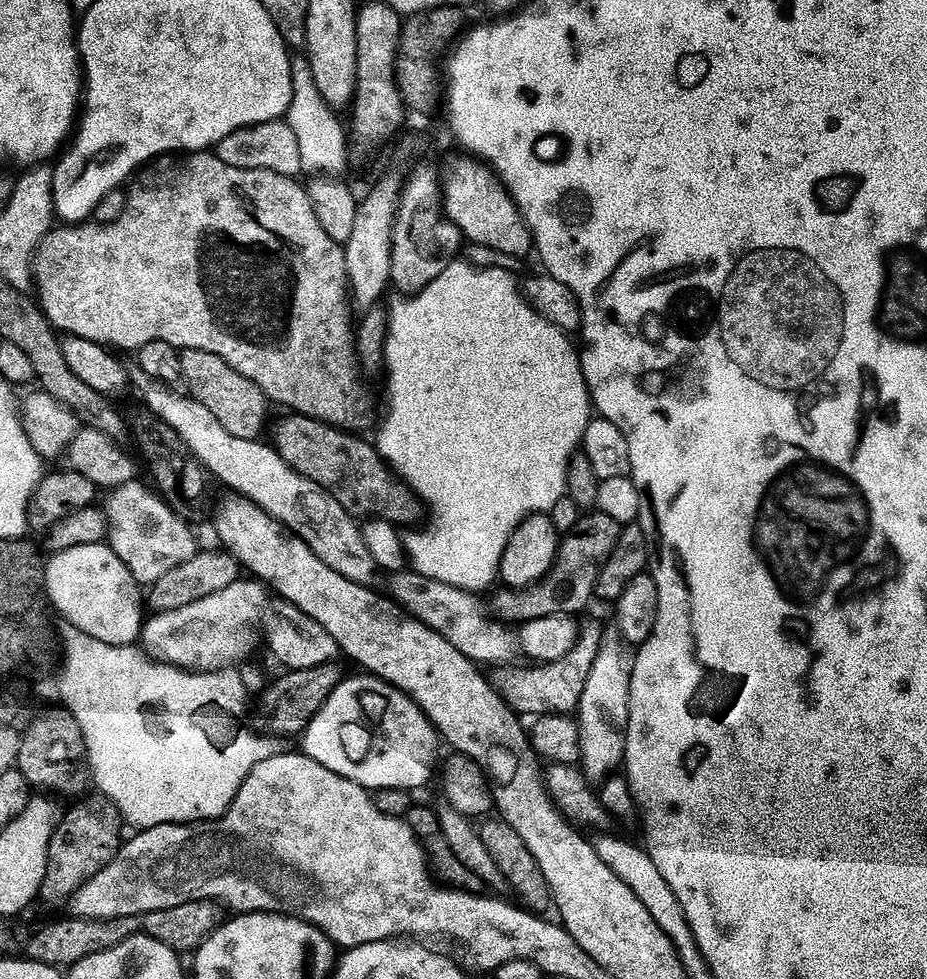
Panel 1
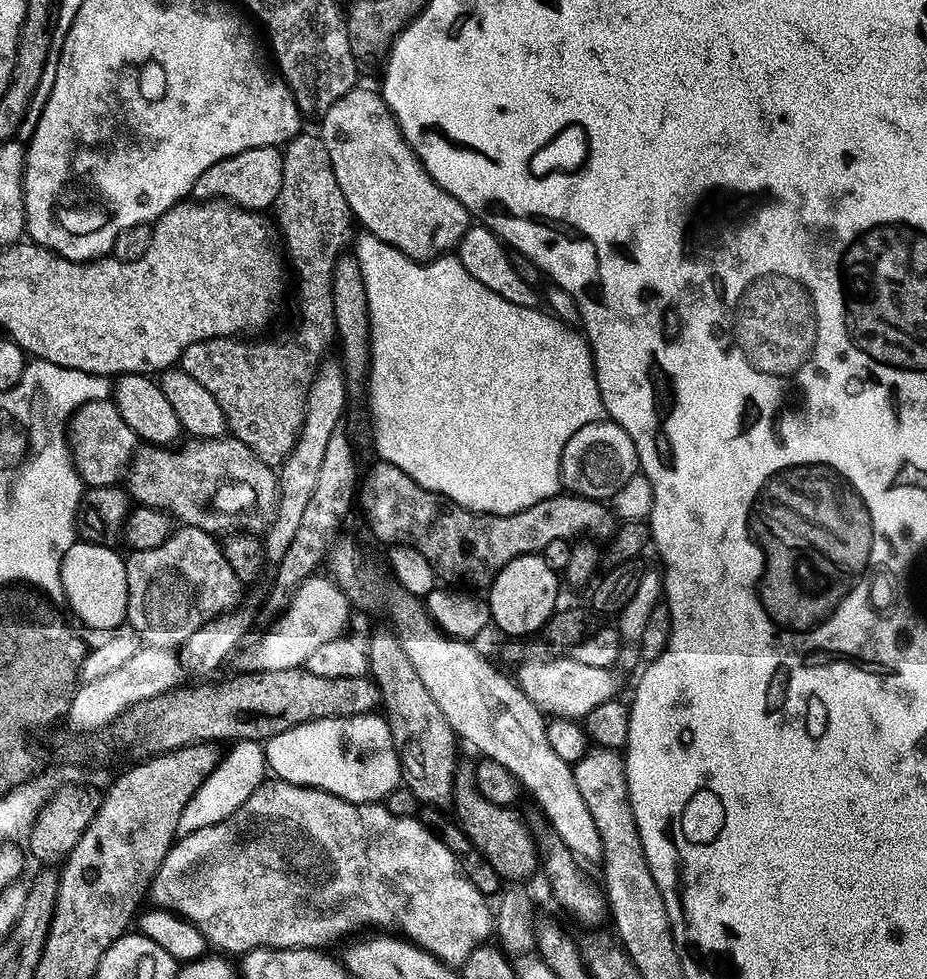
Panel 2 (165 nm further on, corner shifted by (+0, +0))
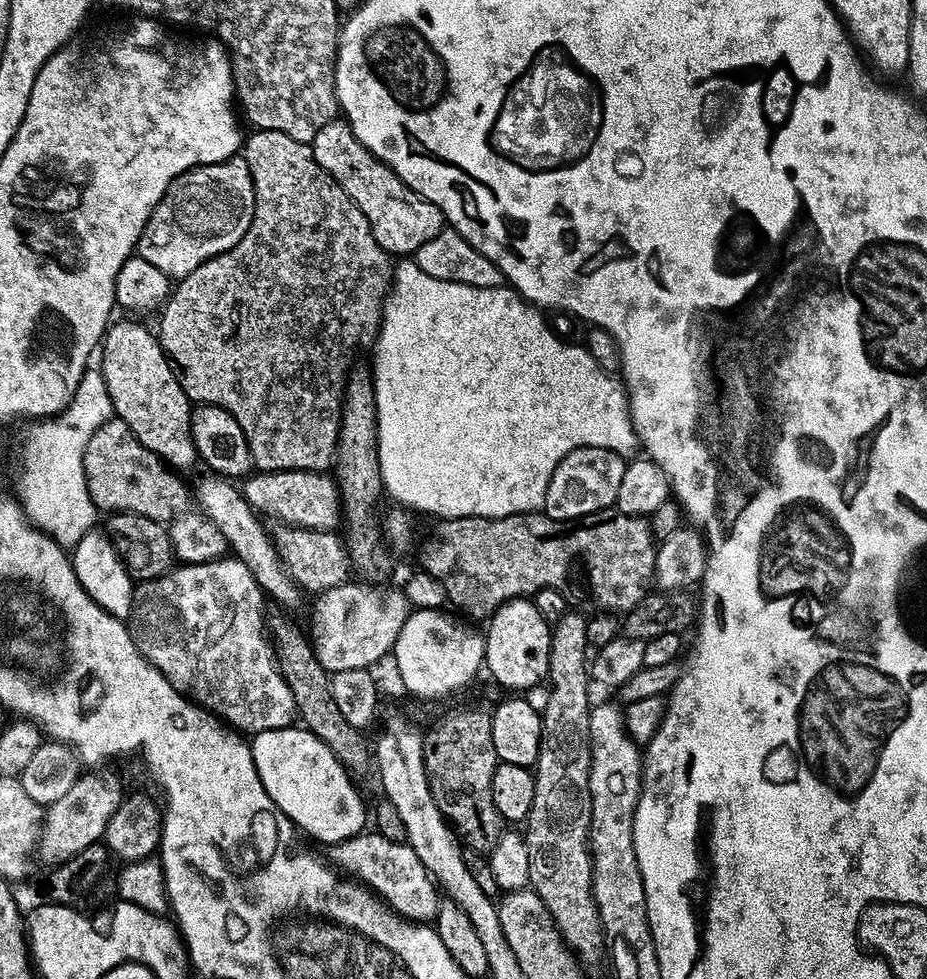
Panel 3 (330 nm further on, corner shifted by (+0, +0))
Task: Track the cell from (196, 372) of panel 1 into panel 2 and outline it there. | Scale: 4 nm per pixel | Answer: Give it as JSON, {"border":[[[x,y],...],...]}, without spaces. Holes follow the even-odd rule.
{"border":[[[308,130],[301,131],[300,135],[283,145],[282,151],[282,184],[274,205],[277,224],[275,227],[278,232],[280,227],[280,232],[284,235],[282,248],[286,253],[287,263],[300,279],[296,284],[296,292],[300,295],[300,321],[296,324],[296,333],[293,334],[292,340],[284,341],[219,336],[213,340],[203,340],[190,345],[178,361],[179,367],[183,368],[186,374],[190,374],[190,378],[202,382],[202,386],[210,390],[210,394],[222,408],[222,414],[228,423],[228,432],[246,442],[246,446],[254,450],[259,460],[273,466],[287,459],[296,444],[304,422],[304,404],[307,402],[308,388],[314,375],[321,368],[328,343],[333,343],[335,339],[332,275],[336,257],[345,255],[347,248],[344,247],[347,244],[349,247],[354,240],[351,208],[339,186],[338,178],[334,176],[330,156],[319,135],[312,133],[311,136]]]}

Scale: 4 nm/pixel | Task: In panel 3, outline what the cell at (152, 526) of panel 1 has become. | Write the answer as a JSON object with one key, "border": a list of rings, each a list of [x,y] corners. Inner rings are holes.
{"border":[[[221,558],[219,560],[207,561],[205,564],[181,563],[173,567],[165,576],[159,576],[157,580],[145,580],[135,585],[132,594],[132,615],[127,617],[126,623],[128,633],[132,635],[132,641],[137,650],[143,654],[149,664],[163,674],[166,682],[174,686],[184,696],[187,696],[193,704],[200,705],[212,713],[213,716],[224,721],[225,725],[239,730],[244,734],[255,734],[266,730],[278,730],[279,728],[291,728],[297,719],[296,703],[294,694],[290,694],[290,686],[280,673],[280,667],[276,665],[276,655],[272,652],[270,637],[266,631],[265,613],[260,613],[260,603],[265,603],[266,597],[257,586],[255,578],[246,570],[246,566],[241,560],[235,558]]]}

